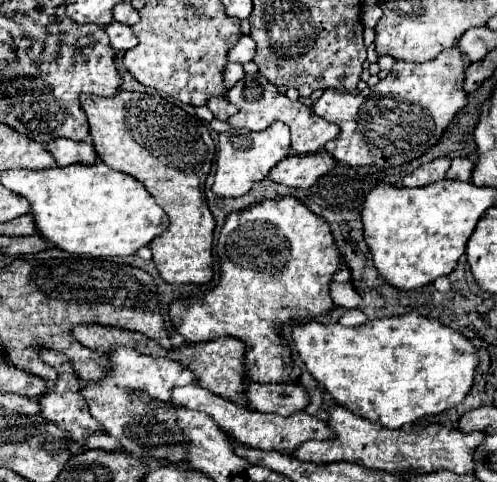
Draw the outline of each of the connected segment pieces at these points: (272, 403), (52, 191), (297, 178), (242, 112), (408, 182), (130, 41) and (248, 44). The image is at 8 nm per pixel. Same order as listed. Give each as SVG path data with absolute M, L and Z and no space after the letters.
M247 382L245 384L245 398L249 406L253 406L259 412L273 412L281 416L291 416L293 412L299 412L307 406L309 398L305 388L293 382L275 382L275 384L257 384Z
M97 160L97 164L91 164L91 166L71 164L65 168L53 166L53 168L43 168L43 170L13 168L13 170L3 172L1 184L29 200L35 228L43 236L43 240L71 254L85 254L93 258L129 256L129 254L135 254L141 246L147 246L169 224L169 218L165 216L161 206L155 202L155 198L149 196L149 192L145 190L141 182L105 166L101 160Z
M319 152L313 156L287 156L267 174L271 182L295 188L309 188L315 184L319 176L333 168L333 158L327 152Z
M245 74L229 92L227 98L239 108L235 116L231 116L227 122L233 128L247 128L247 130L265 130L273 120L281 120L291 130L291 148L299 154L309 154L321 150L329 140L333 140L337 132L337 124L331 124L327 120L321 120L307 108L303 102L291 102L285 94L277 90L263 74Z
M435 158L419 168L415 168L411 174L407 174L403 178L403 186L427 186L427 184L433 184L433 182L439 182L445 178L445 172L449 170L451 166L451 160L449 158Z
M111 22L105 26L105 32L107 36L111 38L111 46L117 50L117 52L125 52L129 48L133 48L137 44L137 38L133 36L131 28L121 24L121 22Z
M243 36L231 50L229 50L229 62L247 64L255 56L255 42L251 36Z

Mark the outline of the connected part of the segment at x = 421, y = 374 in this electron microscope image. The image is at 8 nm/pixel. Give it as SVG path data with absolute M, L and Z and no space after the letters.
M417 312L367 320L355 328L341 324L305 322L301 326L293 326L291 338L309 374L335 398L335 402L351 408L353 414L365 416L367 420L373 420L385 428L401 428L403 424L417 422L425 416L457 406L469 392L475 366L479 364L473 344L461 332L443 326L439 320L419 316Z

